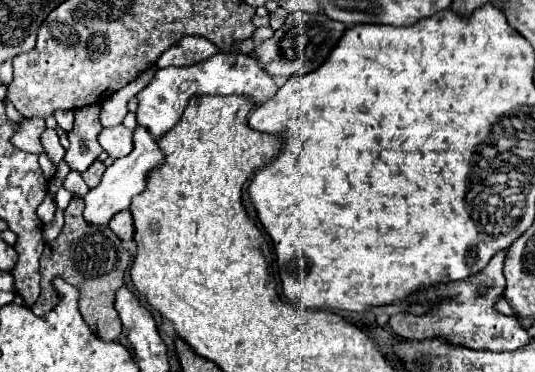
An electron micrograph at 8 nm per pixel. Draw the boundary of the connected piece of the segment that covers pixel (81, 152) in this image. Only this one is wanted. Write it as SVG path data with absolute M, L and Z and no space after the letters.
M91 104L85 108L75 110L75 126L69 132L71 146L67 148L65 160L71 170L85 172L103 152L101 144L97 142L101 126L101 104Z

